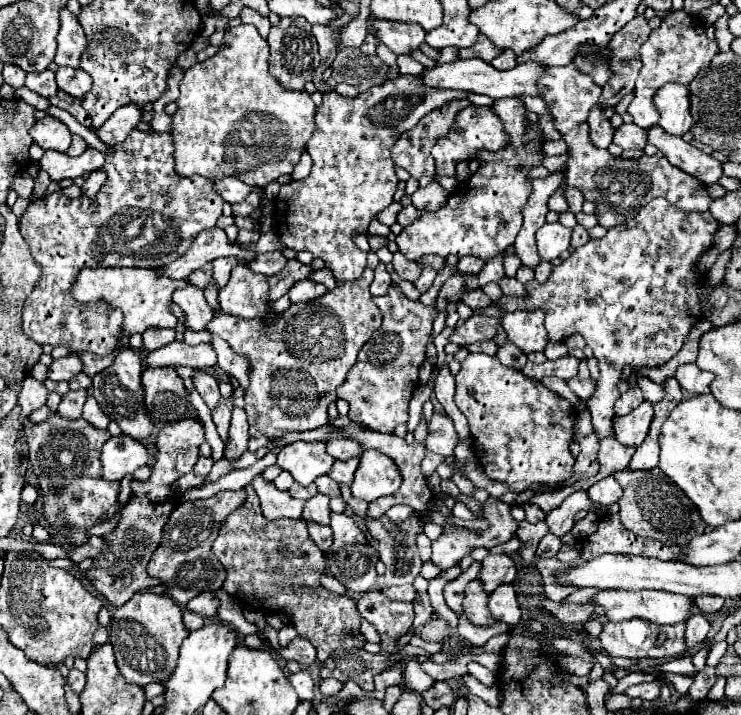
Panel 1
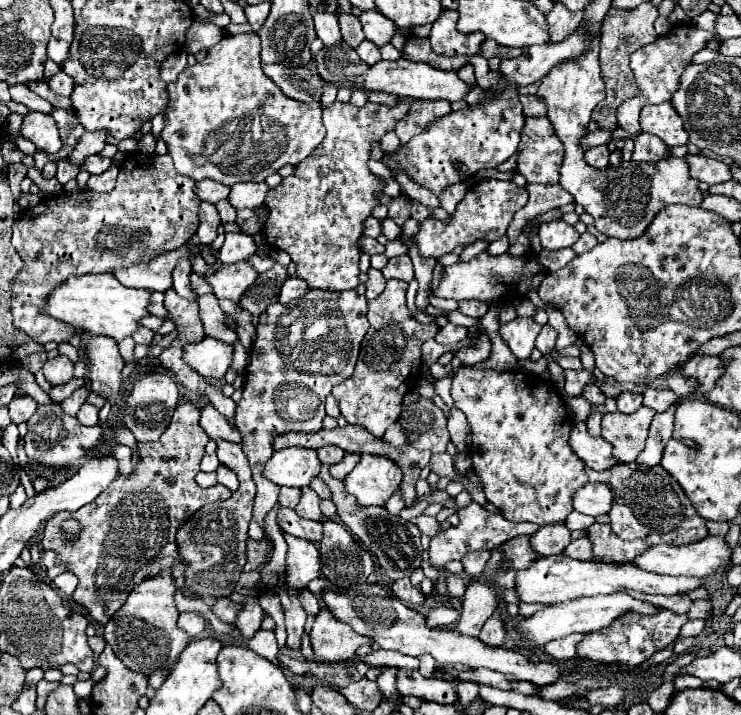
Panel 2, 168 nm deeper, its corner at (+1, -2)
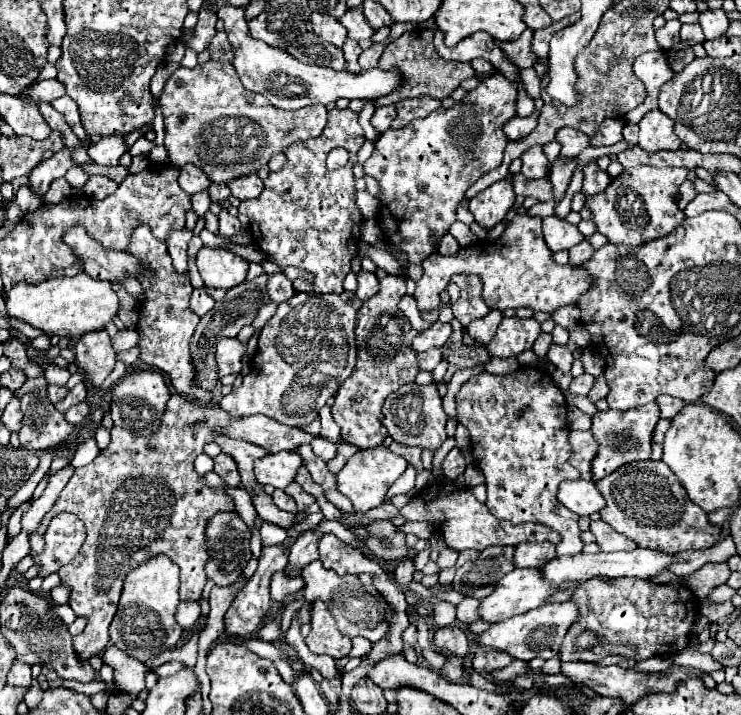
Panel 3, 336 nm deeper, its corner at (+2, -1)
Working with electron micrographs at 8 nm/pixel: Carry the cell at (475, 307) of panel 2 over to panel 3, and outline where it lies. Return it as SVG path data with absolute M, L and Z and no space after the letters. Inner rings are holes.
M473 275L461 277L465 283L461 283L461 297L457 303L453 303L453 315L461 321L463 327L467 327L473 319L481 319L489 313L489 307L481 299L481 283Z

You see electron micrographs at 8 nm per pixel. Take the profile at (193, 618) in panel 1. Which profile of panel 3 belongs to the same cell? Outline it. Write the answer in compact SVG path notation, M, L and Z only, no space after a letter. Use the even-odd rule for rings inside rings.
M197 601L179 603L177 613L175 613L175 621L181 625L181 629L185 629L185 631L193 629L193 625L199 621L199 617L201 617L201 607Z

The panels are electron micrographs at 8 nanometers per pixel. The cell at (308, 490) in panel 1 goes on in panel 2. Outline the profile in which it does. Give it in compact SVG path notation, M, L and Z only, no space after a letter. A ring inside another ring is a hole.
M280 488L280 496L278 496L278 504L284 508L296 508L300 500L300 490L298 488Z

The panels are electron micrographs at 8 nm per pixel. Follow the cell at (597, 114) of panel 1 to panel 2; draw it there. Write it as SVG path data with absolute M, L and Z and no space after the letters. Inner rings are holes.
M606 144L604 146L596 146L596 148L590 148L590 150L584 152L586 164L590 164L590 166L594 166L598 170L602 170L602 168L608 166L608 156L610 156L610 152L608 152L608 146Z

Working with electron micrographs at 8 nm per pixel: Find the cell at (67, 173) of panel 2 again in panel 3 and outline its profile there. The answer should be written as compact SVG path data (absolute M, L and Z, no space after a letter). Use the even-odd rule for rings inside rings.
M61 177L61 179L55 179L55 181L51 183L51 187L49 187L49 191L45 193L43 201L45 201L45 203L55 203L55 201L61 201L63 197L67 197L67 195L71 195L71 185Z

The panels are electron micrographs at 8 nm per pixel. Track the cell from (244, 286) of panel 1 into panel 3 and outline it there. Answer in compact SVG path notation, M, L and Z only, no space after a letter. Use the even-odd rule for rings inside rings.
M203 247L197 253L197 267L209 289L231 289L245 281L249 263L231 251Z

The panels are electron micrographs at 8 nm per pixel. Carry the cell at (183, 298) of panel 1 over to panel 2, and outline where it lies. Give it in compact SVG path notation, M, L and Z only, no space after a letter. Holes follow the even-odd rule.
M178 260L174 272L172 272L172 278L174 278L174 290L178 296L186 298L186 300L196 300L198 296L190 290L190 272L192 272L192 266L190 266L190 260Z

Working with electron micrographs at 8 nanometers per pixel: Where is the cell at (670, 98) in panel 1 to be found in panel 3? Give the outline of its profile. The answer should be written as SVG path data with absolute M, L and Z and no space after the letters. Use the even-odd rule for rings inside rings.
M659 109L649 111L641 121L639 121L639 145L653 153L657 149L679 149L681 139L673 131L673 119L665 117Z

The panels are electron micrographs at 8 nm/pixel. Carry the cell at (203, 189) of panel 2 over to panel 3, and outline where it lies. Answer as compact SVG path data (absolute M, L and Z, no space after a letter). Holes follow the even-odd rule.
M181 167L181 189L187 191L189 195L195 195L199 191L207 191L211 181L199 167Z

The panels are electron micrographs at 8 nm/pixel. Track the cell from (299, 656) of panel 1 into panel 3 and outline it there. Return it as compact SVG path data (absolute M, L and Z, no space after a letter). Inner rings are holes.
M307 531L295 541L295 545L291 547L291 553L289 553L289 563L285 567L287 575L299 575L299 571L305 565L309 565L313 559L319 559L317 541L319 541L319 537L315 531Z

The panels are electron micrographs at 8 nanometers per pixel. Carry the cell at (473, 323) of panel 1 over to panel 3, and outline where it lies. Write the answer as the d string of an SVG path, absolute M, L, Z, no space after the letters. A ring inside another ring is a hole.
M437 321L437 323L433 323L427 331L419 333L419 335L413 339L413 349L421 353L421 351L427 351L427 349L431 349L431 347L443 347L445 341L449 339L451 331L453 331L453 329L451 329L449 323Z

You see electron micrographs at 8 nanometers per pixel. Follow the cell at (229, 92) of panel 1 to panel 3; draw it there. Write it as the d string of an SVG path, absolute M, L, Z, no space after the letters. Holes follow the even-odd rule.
M213 59L193 69L179 67L167 79L159 95L159 109L165 119L165 149L169 153L169 161L177 167L185 167L187 163L193 163L199 169L203 169L213 183L227 183L231 179L239 179L259 171L271 161L275 153L285 153L289 145L319 137L327 123L327 109L321 105L305 107L297 111L285 111L267 105L261 95L249 93L241 85L241 79L233 63L223 63Z

